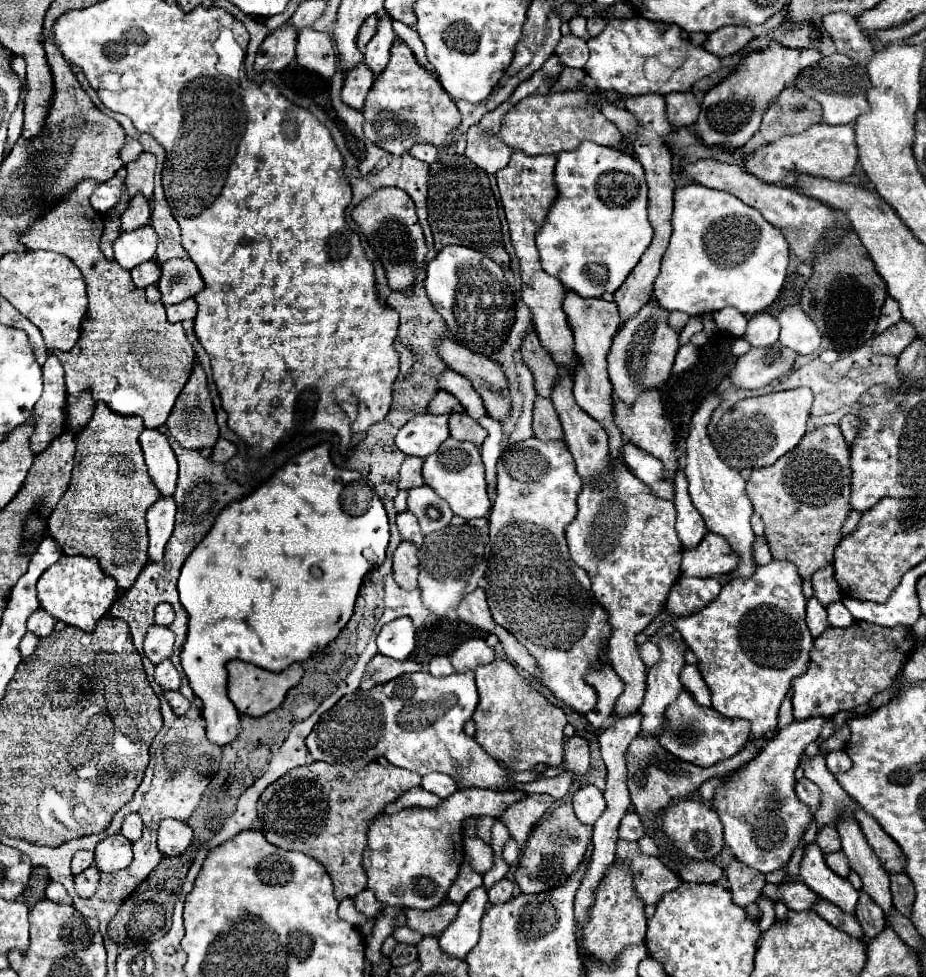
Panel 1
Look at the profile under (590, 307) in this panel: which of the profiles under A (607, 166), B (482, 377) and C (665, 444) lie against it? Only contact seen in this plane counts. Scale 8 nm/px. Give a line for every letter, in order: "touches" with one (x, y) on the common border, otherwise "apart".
A: touches (582, 296)
B: apart
C: touches (615, 423)

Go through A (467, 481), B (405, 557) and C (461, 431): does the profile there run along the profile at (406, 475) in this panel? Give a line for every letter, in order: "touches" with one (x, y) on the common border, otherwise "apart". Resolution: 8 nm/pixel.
A: touches (421, 472)
B: apart
C: apart

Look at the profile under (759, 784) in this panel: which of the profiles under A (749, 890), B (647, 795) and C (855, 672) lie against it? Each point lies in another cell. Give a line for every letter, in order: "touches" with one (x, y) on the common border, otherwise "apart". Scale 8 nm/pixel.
A: touches (749, 866)
B: touches (748, 760)
C: touches (810, 718)

